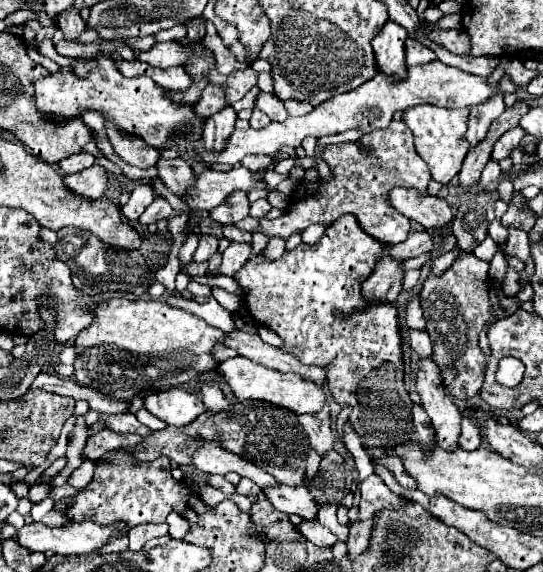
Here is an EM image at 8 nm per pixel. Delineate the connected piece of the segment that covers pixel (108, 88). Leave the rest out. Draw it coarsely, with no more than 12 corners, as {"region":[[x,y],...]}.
{"region":[[71,68],[33,82],[53,122],[95,110],[129,136],[165,148],[177,126],[201,138],[205,118],[147,76]]}

